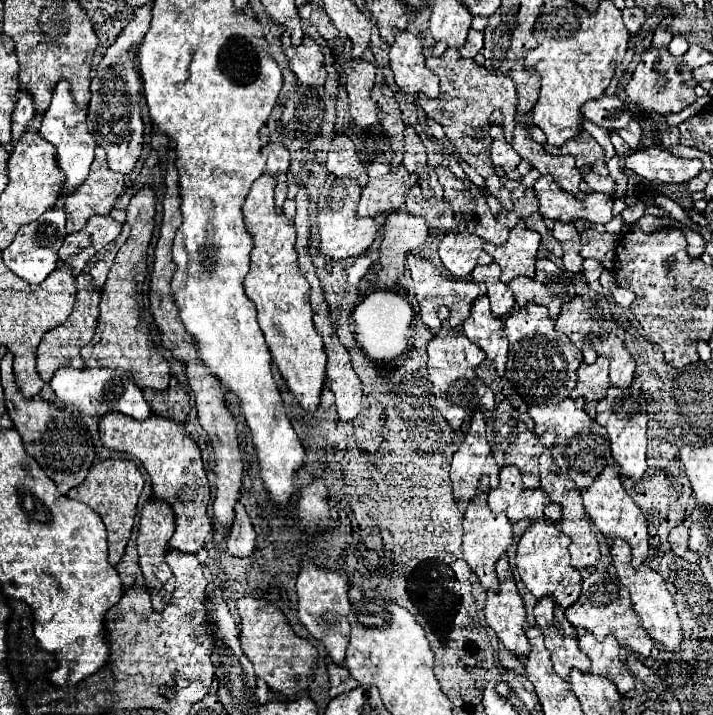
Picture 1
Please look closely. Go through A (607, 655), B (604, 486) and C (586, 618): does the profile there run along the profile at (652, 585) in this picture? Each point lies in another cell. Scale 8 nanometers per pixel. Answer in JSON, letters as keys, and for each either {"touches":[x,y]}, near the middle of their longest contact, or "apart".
{"A":"apart","B":{"touches":[631,550]},"C":{"touches":[633,608]}}

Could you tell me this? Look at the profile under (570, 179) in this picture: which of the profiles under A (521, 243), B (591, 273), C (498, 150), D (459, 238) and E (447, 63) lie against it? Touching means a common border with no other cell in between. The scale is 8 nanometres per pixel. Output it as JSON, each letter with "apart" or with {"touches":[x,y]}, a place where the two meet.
{"A":"apart","B":"apart","C":{"touches":[516,151]},"D":"apart","E":{"touches":[514,128]}}

